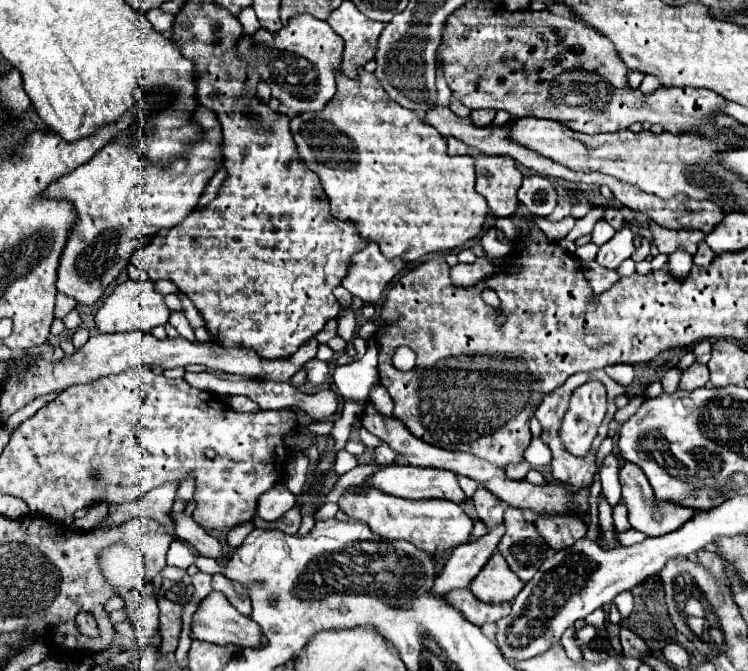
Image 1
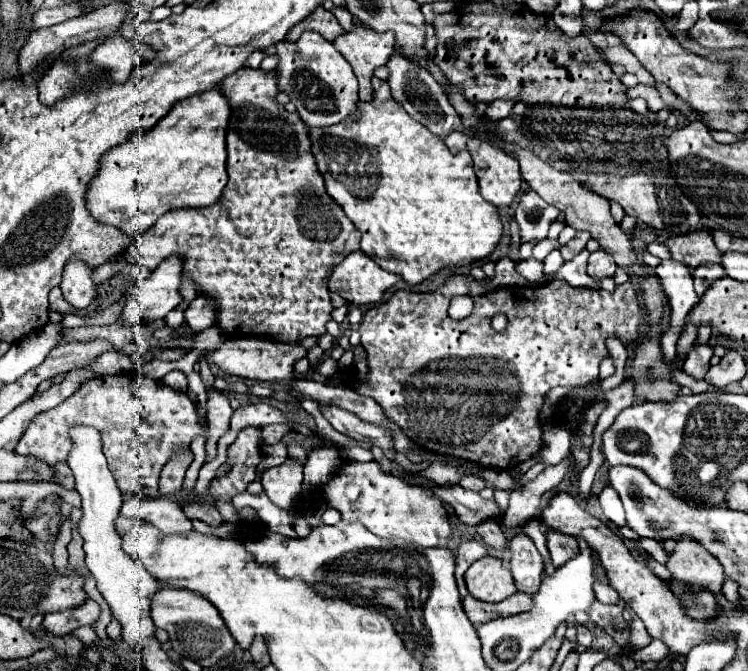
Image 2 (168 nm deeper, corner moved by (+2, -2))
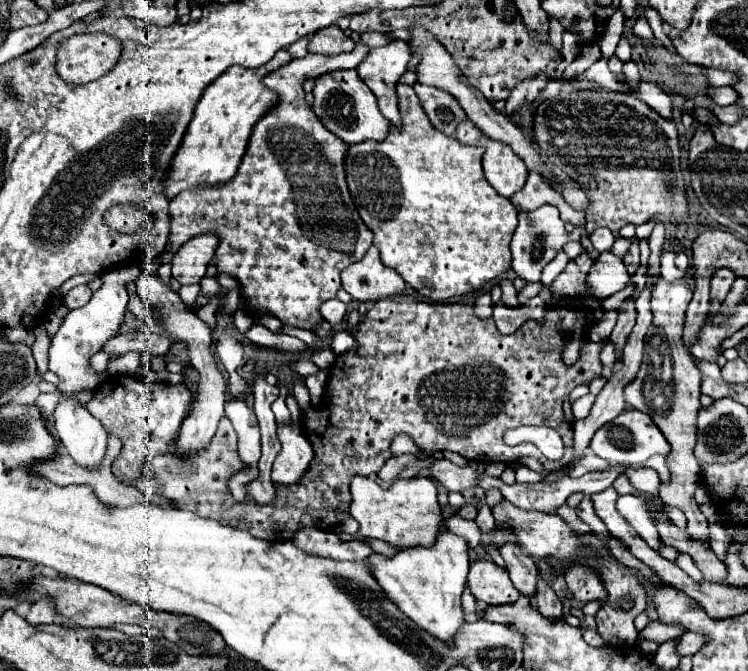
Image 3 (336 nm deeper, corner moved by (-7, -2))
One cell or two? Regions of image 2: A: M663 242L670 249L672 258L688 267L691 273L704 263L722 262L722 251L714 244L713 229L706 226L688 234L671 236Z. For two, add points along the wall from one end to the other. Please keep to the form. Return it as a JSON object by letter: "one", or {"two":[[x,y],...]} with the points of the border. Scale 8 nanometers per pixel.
{"A":"one"}

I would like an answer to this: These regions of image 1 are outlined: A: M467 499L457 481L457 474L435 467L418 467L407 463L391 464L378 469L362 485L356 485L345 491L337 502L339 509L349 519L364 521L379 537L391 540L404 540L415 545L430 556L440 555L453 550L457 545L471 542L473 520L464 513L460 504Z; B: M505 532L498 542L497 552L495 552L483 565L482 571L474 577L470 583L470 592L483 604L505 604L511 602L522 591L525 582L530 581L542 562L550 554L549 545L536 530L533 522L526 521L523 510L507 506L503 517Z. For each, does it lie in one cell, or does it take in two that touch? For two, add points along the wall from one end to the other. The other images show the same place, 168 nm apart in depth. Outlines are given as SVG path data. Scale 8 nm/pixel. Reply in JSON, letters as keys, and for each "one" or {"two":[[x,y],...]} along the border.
{"A":{"two":[[349,489],[360,491],[372,488],[401,498],[445,498],[459,504]]},"B":{"two":[[497,552],[501,554],[509,568],[524,582]]}}

